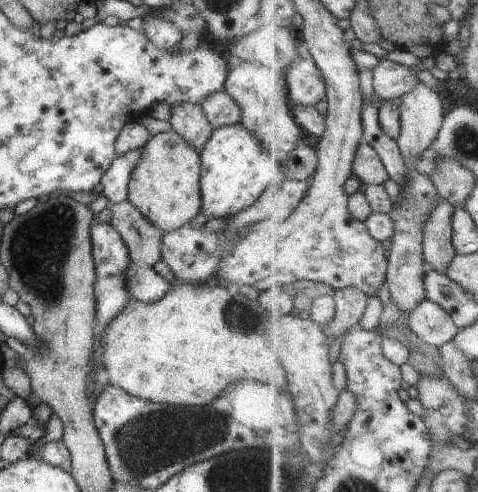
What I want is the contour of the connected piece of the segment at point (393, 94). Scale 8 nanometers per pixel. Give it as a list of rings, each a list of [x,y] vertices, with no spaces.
[[[390,59],[382,62],[373,70],[373,88],[380,99],[394,101],[414,92],[419,87],[420,78],[404,64]]]

